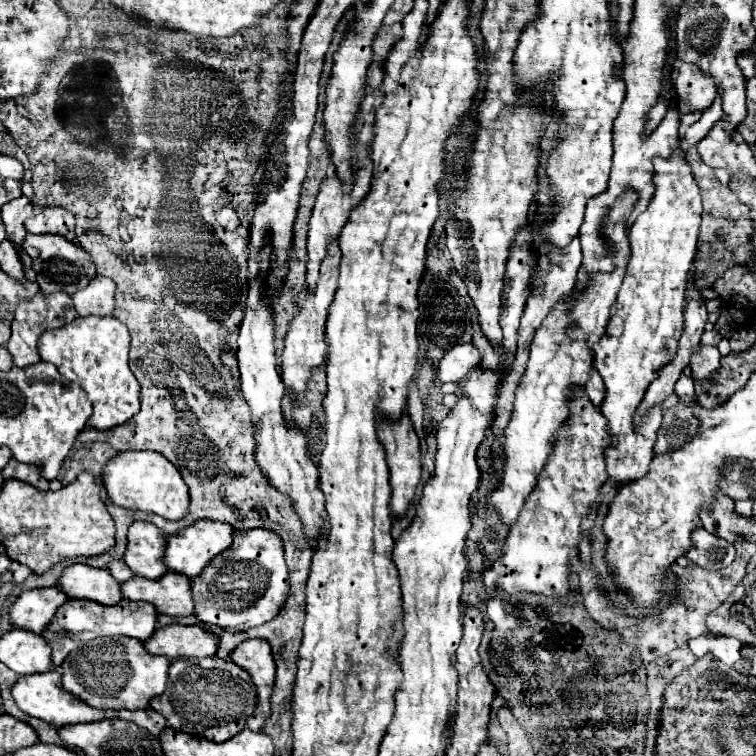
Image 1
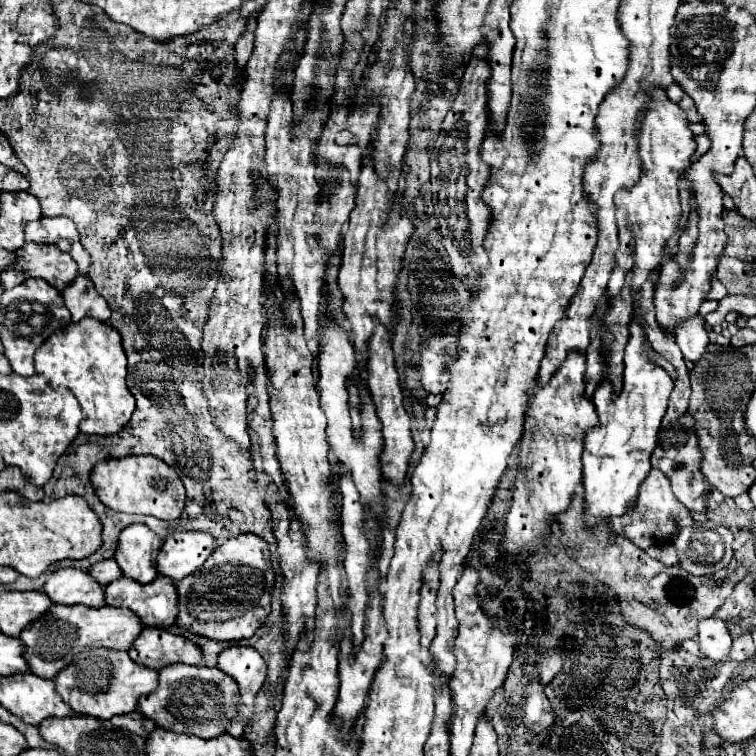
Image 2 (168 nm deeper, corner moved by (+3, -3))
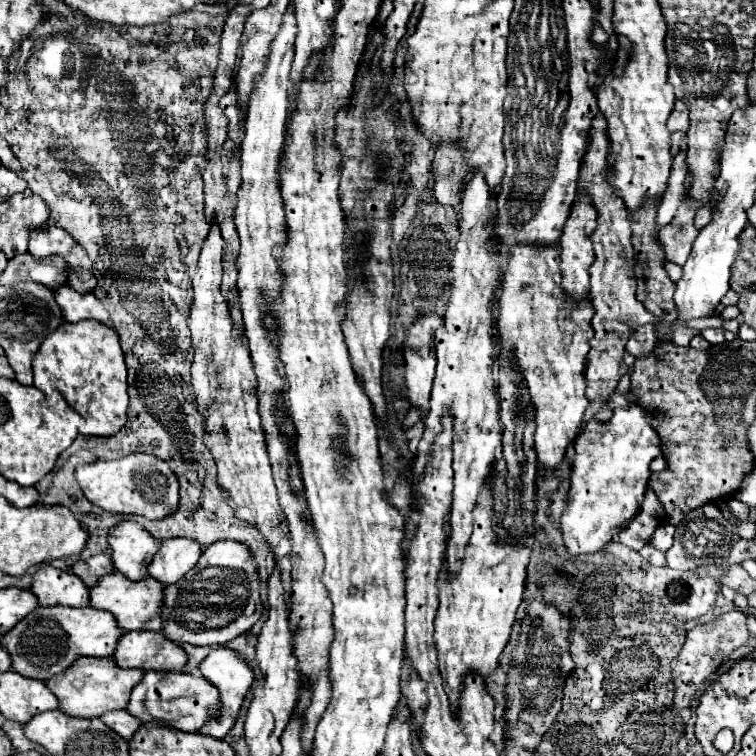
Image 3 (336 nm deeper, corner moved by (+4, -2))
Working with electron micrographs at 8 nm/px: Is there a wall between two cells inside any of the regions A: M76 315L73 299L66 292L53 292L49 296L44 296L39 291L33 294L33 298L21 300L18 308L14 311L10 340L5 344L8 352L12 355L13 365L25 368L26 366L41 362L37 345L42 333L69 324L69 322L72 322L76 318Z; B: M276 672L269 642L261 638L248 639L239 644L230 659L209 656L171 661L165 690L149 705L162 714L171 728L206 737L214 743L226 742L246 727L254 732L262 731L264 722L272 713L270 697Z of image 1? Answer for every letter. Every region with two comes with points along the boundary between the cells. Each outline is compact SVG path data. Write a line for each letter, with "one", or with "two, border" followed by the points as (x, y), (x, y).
A: one
B: two, border (230, 659), (249, 674), (256, 689), (257, 706), (253, 714), (245, 721), (247, 726)

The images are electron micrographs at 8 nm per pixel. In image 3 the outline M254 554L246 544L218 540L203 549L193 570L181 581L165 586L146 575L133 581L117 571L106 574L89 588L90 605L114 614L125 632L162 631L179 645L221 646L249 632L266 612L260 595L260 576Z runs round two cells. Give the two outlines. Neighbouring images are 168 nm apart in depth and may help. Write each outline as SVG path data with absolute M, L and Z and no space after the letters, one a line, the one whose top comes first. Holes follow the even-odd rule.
M218 540L203 549L203 554L193 570L181 581L165 586L162 605L161 631L166 638L179 645L221 646L249 632L256 622L263 620L266 612L260 595L260 576L254 554L246 544L234 540Z
M117 571L106 574L96 585L89 588L90 605L98 610L107 610L114 614L118 626L125 632L134 630L161 631L162 605L165 585L146 575L142 580L133 581Z

